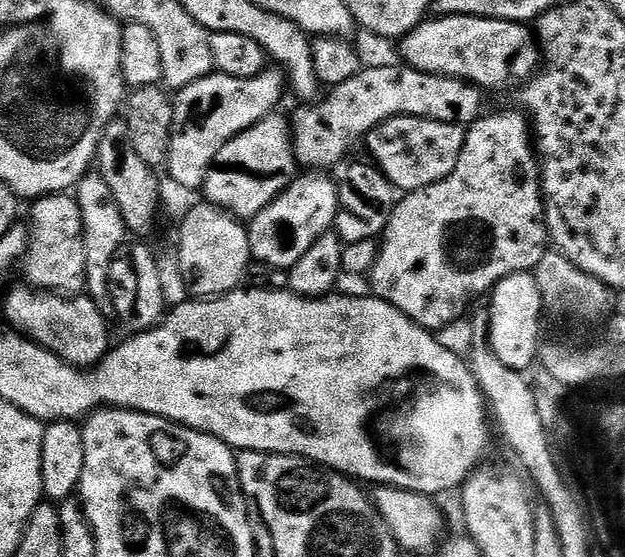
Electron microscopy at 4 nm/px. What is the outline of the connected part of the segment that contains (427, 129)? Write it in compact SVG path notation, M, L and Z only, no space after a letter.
M395 115L383 121L365 136L372 162L393 183L398 192L418 191L443 181L455 169L459 153L463 153L466 128L460 123L431 121L414 115Z

